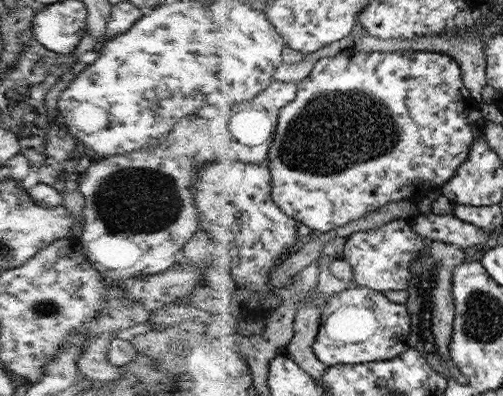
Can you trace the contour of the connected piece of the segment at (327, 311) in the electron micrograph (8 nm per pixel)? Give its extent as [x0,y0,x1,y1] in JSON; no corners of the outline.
[315,286,412,366]

